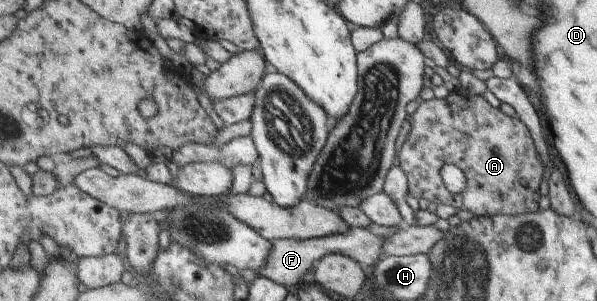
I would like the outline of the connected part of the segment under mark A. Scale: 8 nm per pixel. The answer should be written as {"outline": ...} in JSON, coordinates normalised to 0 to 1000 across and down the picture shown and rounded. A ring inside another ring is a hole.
{"outline":[[[774,292],[742,329],[700,336],[700,359],[687,389],[687,412],[685,449],[665,508],[667,555],[680,571],[683,591],[685,648],[697,661],[710,658],[732,681],[742,674],[764,694],[787,698],[799,718],[817,724],[901,704],[905,605],[911,598],[915,558],[888,429],[871,389],[849,385],[836,355],[824,352],[809,312],[794,316]],[[744,545],[762,545],[777,565],[784,591],[784,631],[777,631],[777,645],[760,648],[749,628],[739,585]]]}

